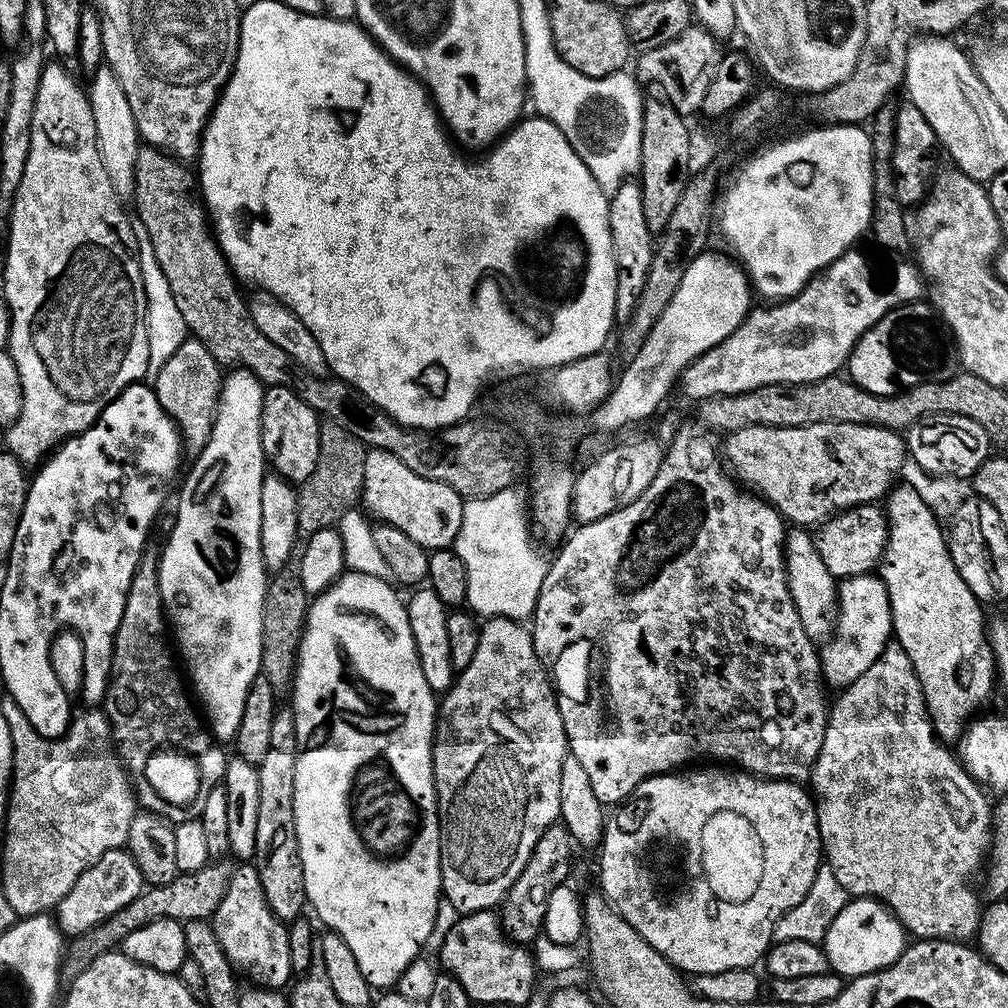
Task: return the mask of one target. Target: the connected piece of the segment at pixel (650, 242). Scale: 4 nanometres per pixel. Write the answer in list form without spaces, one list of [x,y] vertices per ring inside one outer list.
[[[629,178],[608,197],[610,218],[610,242],[614,246],[616,263],[616,289],[614,290],[615,323],[622,326],[634,314],[638,298],[642,298],[642,286],[646,286],[646,274],[654,251],[654,233],[646,226],[642,210],[642,190],[635,179]]]

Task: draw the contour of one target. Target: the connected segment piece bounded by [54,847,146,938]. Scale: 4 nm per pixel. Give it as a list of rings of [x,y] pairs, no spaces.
[[[127,847],[111,848],[94,862],[82,874],[78,874],[78,882],[70,886],[66,898],[58,902],[54,909],[54,919],[65,937],[73,938],[86,934],[130,902],[133,902],[146,888],[146,881],[142,870],[138,870],[138,862],[128,853]]]

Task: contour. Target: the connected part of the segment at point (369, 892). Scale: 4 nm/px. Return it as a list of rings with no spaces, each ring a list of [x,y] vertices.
[[[345,571],[344,575],[339,576],[335,582],[329,586],[324,593],[315,597],[309,603],[308,616],[304,620],[304,632],[300,636],[300,649],[296,652],[296,668],[292,677],[290,695],[292,701],[290,707],[294,714],[294,726],[296,727],[296,765],[294,766],[294,826],[298,834],[298,850],[302,858],[302,874],[306,882],[306,894],[308,895],[307,903],[310,908],[316,911],[315,919],[325,925],[327,931],[337,932],[342,938],[342,942],[346,942],[346,946],[350,946],[350,951],[354,953],[354,962],[358,962],[358,970],[362,970],[362,978],[366,978],[366,982],[373,990],[388,990],[400,981],[400,976],[406,970],[406,966],[410,966],[412,960],[417,959],[421,955],[422,945],[426,942],[430,932],[434,927],[435,910],[440,900],[442,899],[442,889],[440,887],[440,807],[438,806],[438,798],[436,797],[436,787],[434,786],[434,774],[432,773],[432,741],[436,731],[436,718],[438,715],[438,696],[437,693],[430,690],[430,686],[426,682],[425,676],[422,675],[422,666],[418,662],[418,654],[414,646],[414,634],[410,634],[410,618],[408,617],[408,609],[405,601],[400,600],[400,596],[395,592],[397,589],[393,587],[388,580],[382,578],[374,578],[374,574],[358,574],[357,572]]]

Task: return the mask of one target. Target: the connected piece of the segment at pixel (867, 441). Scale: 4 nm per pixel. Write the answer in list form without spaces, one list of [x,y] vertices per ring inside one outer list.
[[[818,422],[793,428],[746,426],[746,430],[723,437],[722,456],[731,475],[745,489],[774,505],[789,525],[819,526],[838,512],[883,501],[901,479],[904,460],[906,464],[906,440],[897,429],[854,422]]]

